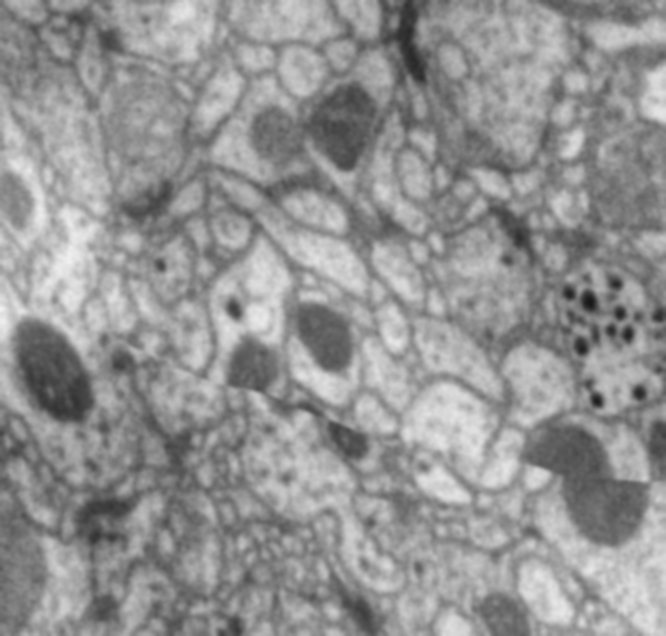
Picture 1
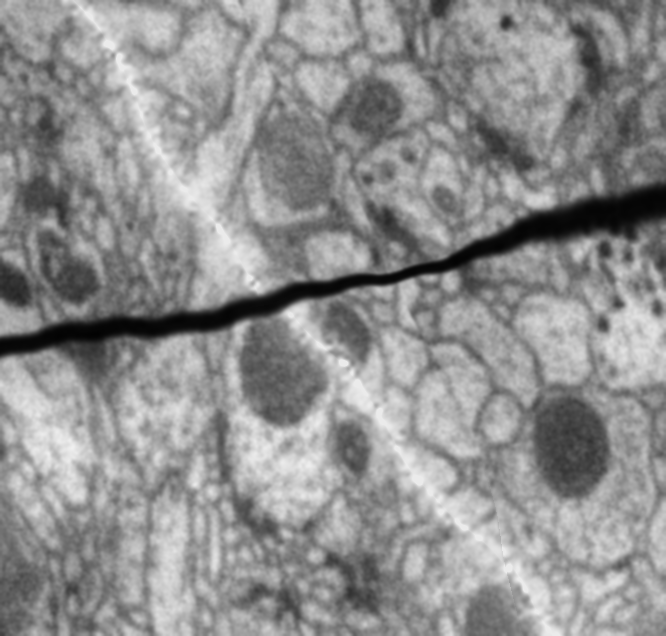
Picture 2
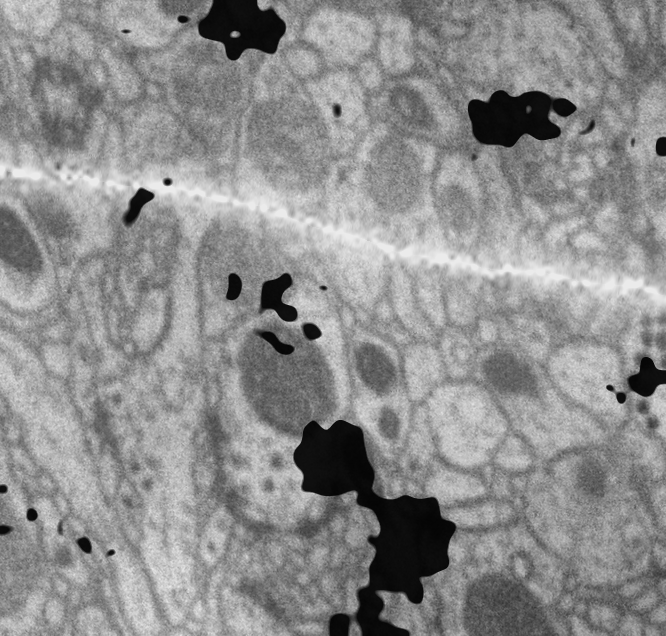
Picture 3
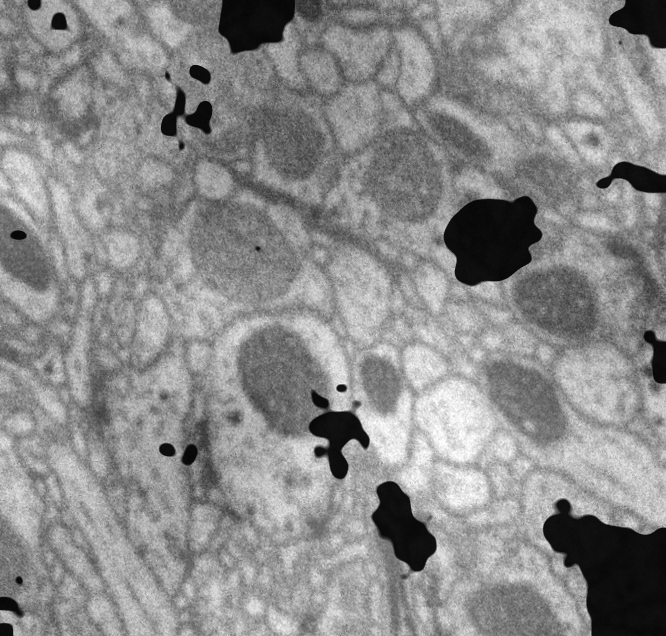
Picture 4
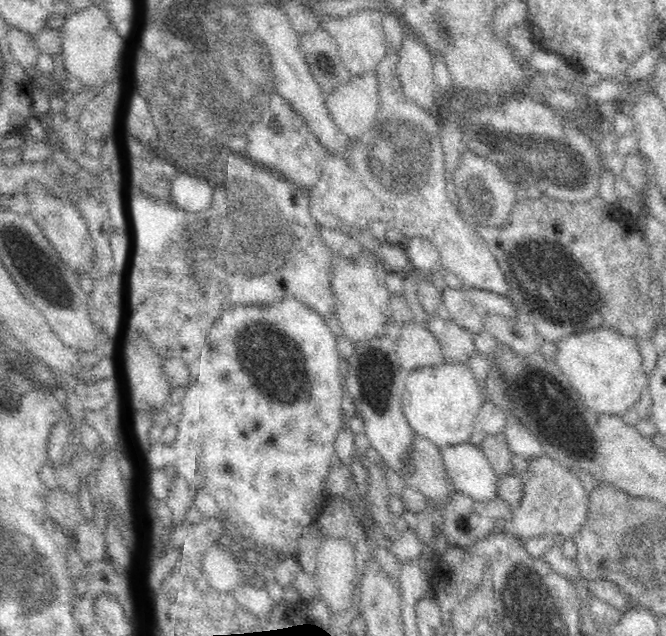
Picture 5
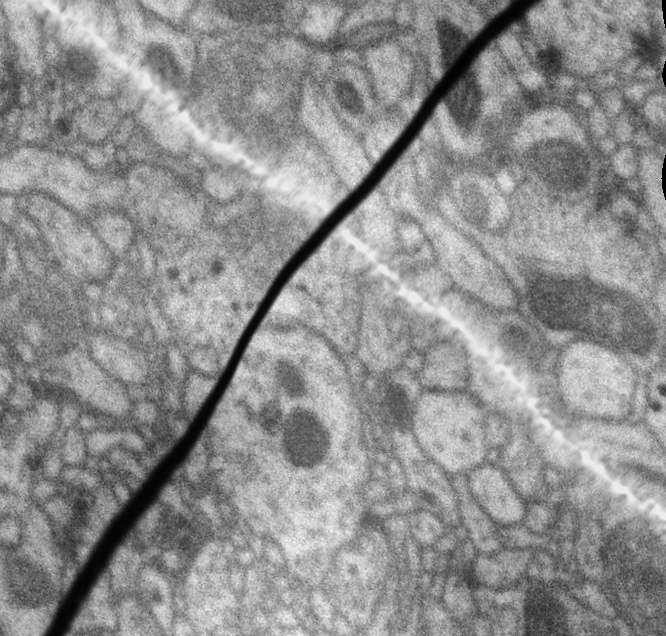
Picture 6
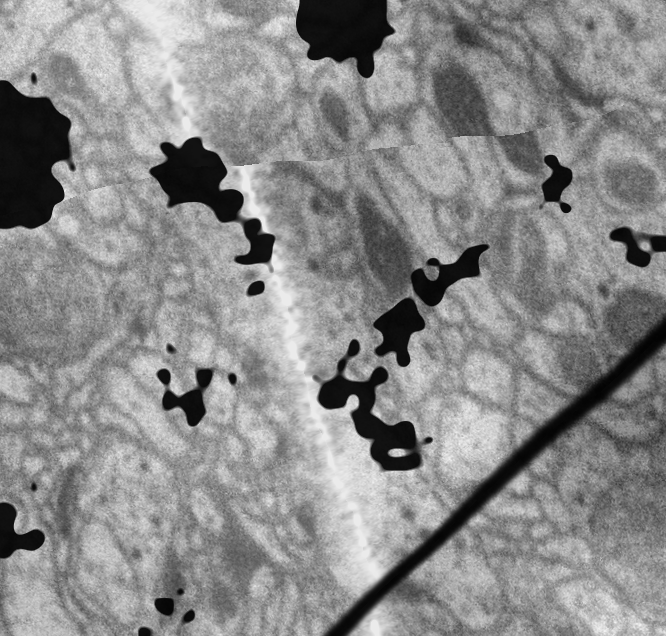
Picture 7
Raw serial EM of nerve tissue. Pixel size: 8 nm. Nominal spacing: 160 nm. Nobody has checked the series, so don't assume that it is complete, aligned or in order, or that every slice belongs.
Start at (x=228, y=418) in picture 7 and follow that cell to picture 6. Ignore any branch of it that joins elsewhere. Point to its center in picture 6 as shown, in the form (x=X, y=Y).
(x=200, y=395)

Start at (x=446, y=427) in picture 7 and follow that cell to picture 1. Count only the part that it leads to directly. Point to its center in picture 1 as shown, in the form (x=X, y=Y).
(x=449, y=428)

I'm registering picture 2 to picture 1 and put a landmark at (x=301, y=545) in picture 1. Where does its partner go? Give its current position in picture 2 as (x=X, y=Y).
(x=292, y=547)

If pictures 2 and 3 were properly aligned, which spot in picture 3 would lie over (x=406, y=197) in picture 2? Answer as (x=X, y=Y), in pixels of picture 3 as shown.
(x=408, y=204)

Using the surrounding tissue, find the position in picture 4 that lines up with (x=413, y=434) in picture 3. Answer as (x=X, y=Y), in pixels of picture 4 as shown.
(x=406, y=433)

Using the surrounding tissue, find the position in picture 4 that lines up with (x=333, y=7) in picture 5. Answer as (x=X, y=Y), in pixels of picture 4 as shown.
(x=345, y=26)

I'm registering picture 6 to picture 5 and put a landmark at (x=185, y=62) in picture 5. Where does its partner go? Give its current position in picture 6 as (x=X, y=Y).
(x=208, y=43)

